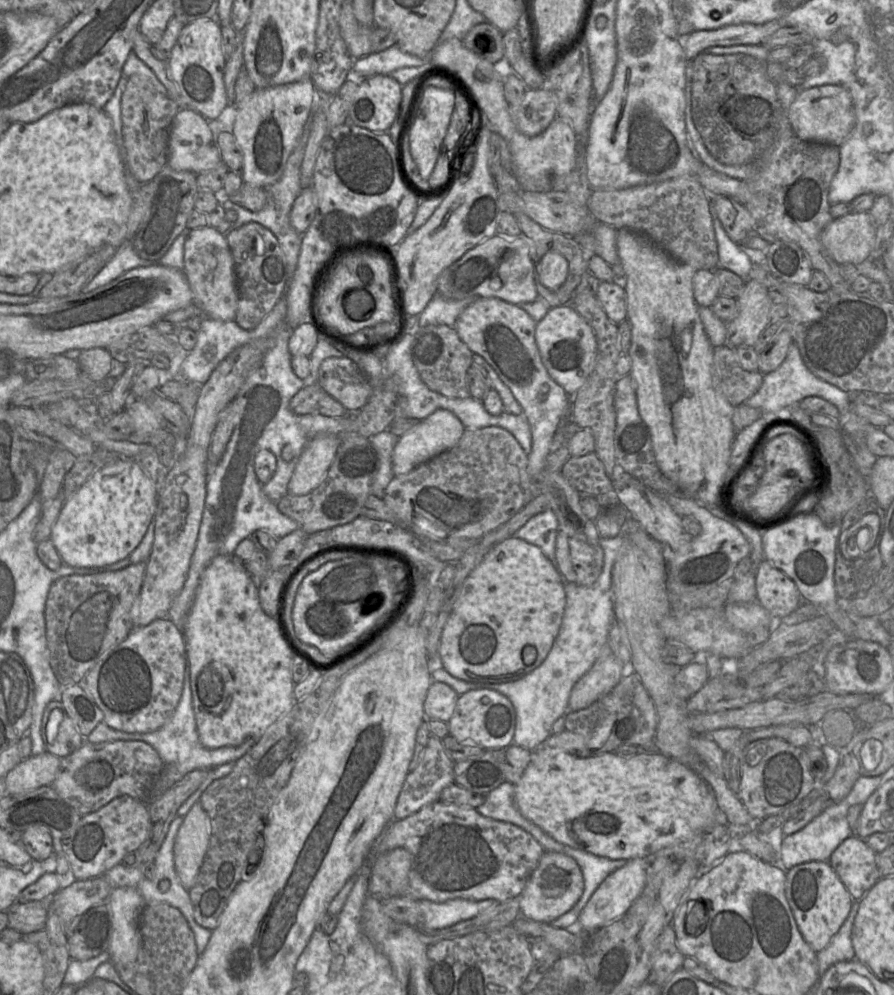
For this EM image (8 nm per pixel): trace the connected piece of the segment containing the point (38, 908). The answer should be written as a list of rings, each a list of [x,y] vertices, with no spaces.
[[[49,901],[14,903],[8,910],[8,928],[21,934],[45,930],[49,914]]]

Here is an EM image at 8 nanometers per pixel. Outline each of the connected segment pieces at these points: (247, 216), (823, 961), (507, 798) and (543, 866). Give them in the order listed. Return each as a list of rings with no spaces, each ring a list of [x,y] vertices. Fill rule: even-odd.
[[[311,116],[305,124],[303,133],[300,137],[299,143],[288,158],[286,167],[281,178],[274,184],[265,188],[267,193],[267,201],[264,208],[257,212],[252,212],[239,204],[235,204],[226,198],[222,192],[219,192],[219,205],[225,210],[235,210],[237,213],[237,220],[232,224],[232,228],[238,228],[248,222],[257,222],[267,229],[269,229],[277,238],[289,265],[297,268],[299,253],[301,249],[302,235],[300,235],[290,223],[290,211],[293,202],[301,191],[300,184],[300,168],[303,162],[305,147],[311,129]]]
[[[859,901],[852,904],[851,910],[830,943],[817,953],[819,975],[821,976],[829,967],[838,962],[847,962],[855,959],[852,944],[852,927],[859,909]]]
[[[505,781],[497,788],[485,794],[485,802],[475,809],[485,817],[509,822],[524,829],[537,841],[540,841],[542,836],[546,838],[551,837],[543,829],[526,819],[519,812],[514,803],[514,794],[514,785]]]
[[[545,851],[518,896],[520,913],[527,919],[551,924],[578,902],[583,889],[583,875],[576,860],[563,853]]]

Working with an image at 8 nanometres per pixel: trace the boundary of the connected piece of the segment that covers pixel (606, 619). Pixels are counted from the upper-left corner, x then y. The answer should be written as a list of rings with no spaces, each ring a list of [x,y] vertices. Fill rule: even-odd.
[[[622,534],[613,538],[600,539],[600,545],[604,551],[604,564],[602,572],[594,584],[580,586],[576,583],[565,582],[563,579],[566,605],[561,627],[546,659],[532,672],[510,682],[474,683],[458,679],[447,672],[441,665],[436,665],[431,669],[432,680],[449,685],[458,695],[483,688],[495,690],[505,695],[511,701],[516,711],[516,727],[513,743],[529,750],[534,750],[540,746],[552,733],[554,722],[558,718],[565,716],[568,712],[569,697],[574,684],[592,668],[604,647],[608,644],[609,631],[614,621],[614,604],[611,590],[612,569],[625,540],[626,538]]]

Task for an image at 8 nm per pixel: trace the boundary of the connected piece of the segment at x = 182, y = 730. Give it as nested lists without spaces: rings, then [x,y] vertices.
[[[188,666],[180,702],[172,717],[163,727],[149,733],[128,733],[115,730],[102,721],[96,726],[96,728],[91,732],[91,734],[89,734],[86,739],[91,743],[103,743],[117,740],[145,742],[152,746],[159,753],[165,765],[174,767],[181,778],[195,770],[212,770],[213,768],[220,765],[236,762],[243,755],[245,755],[257,742],[255,740],[248,740],[240,746],[226,746],[218,749],[209,749],[201,744],[193,709],[193,699]]]

